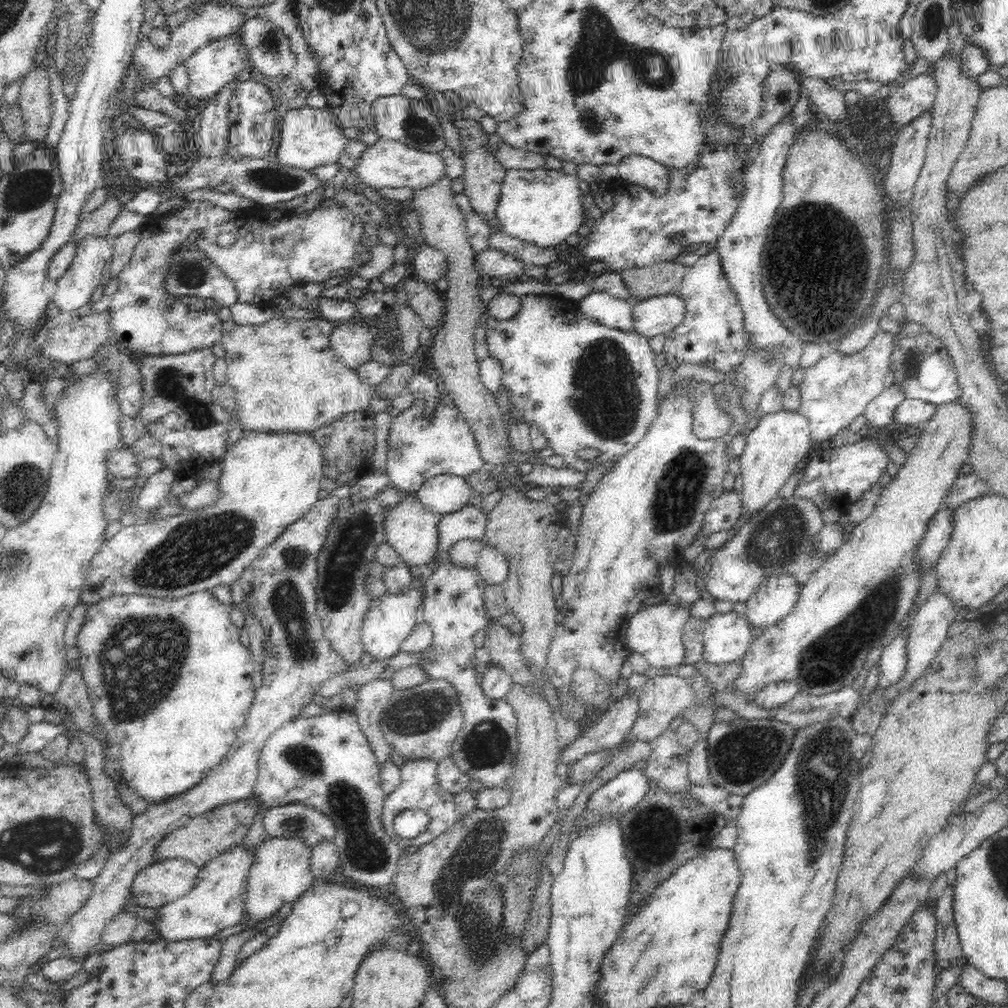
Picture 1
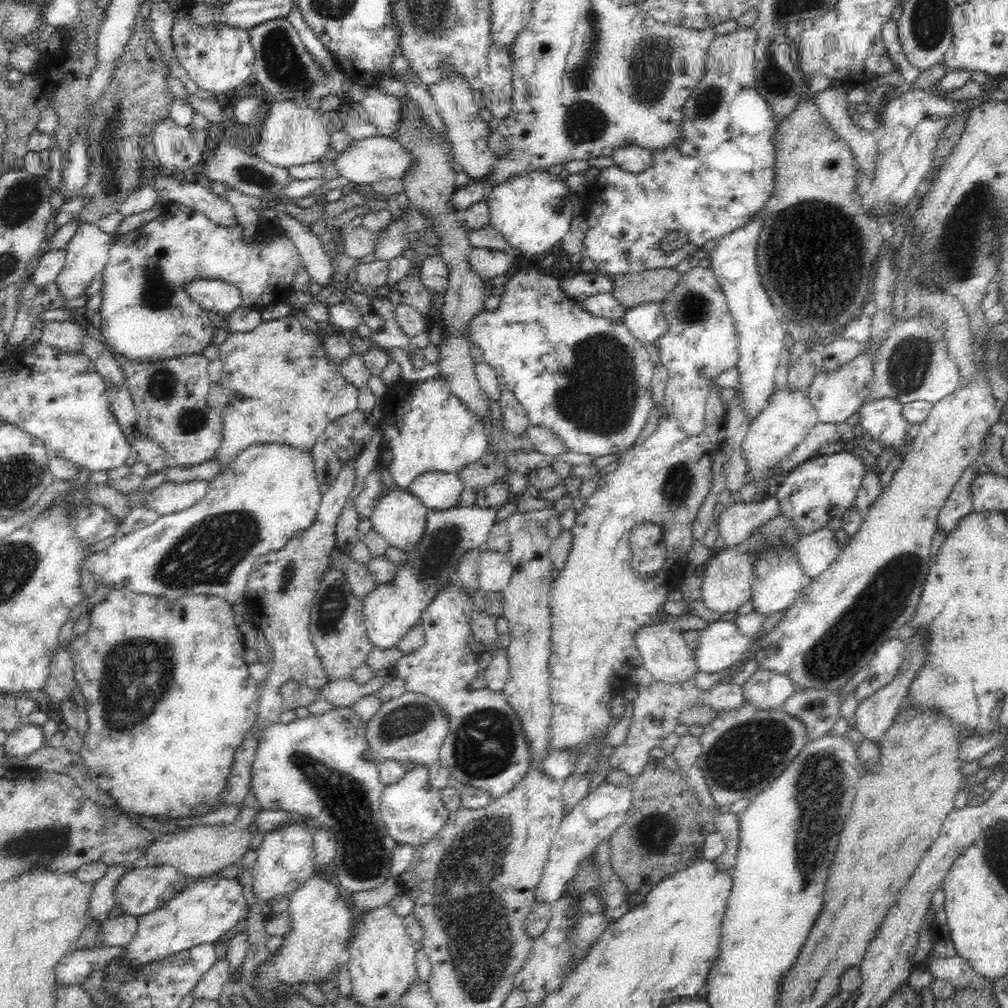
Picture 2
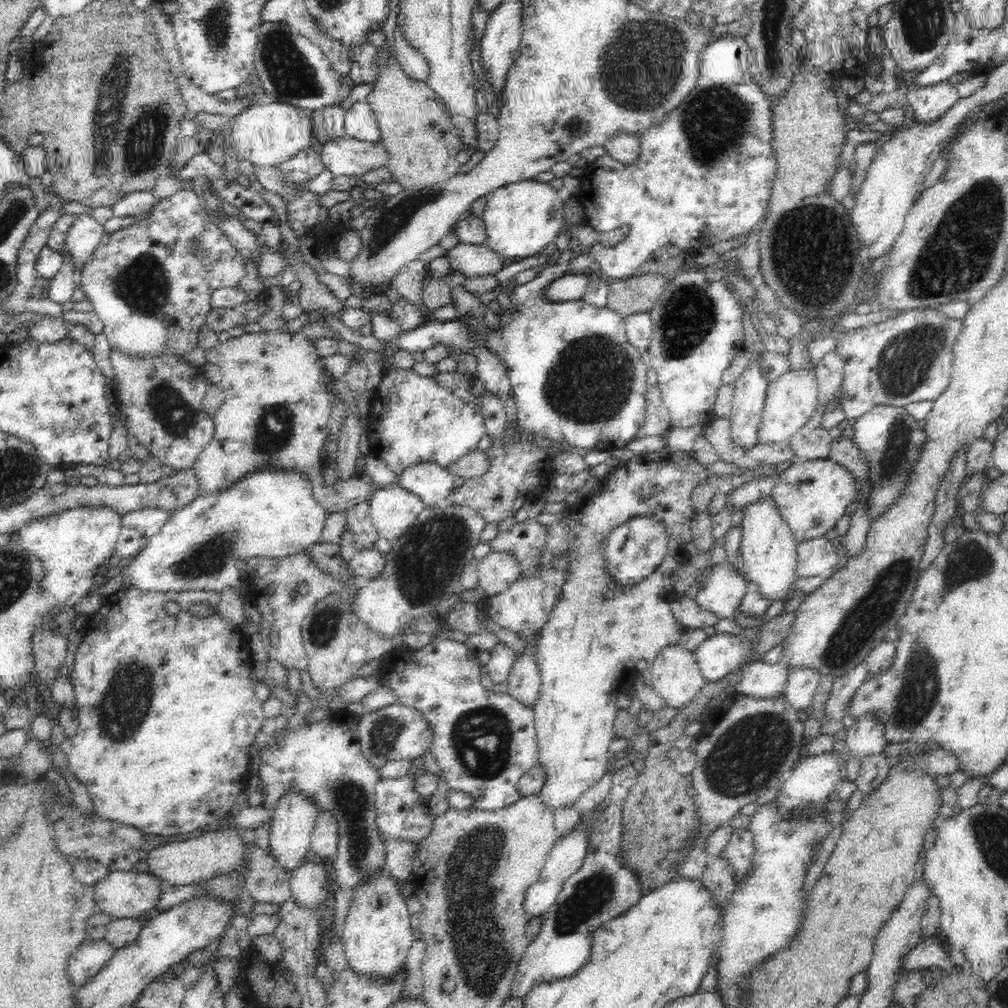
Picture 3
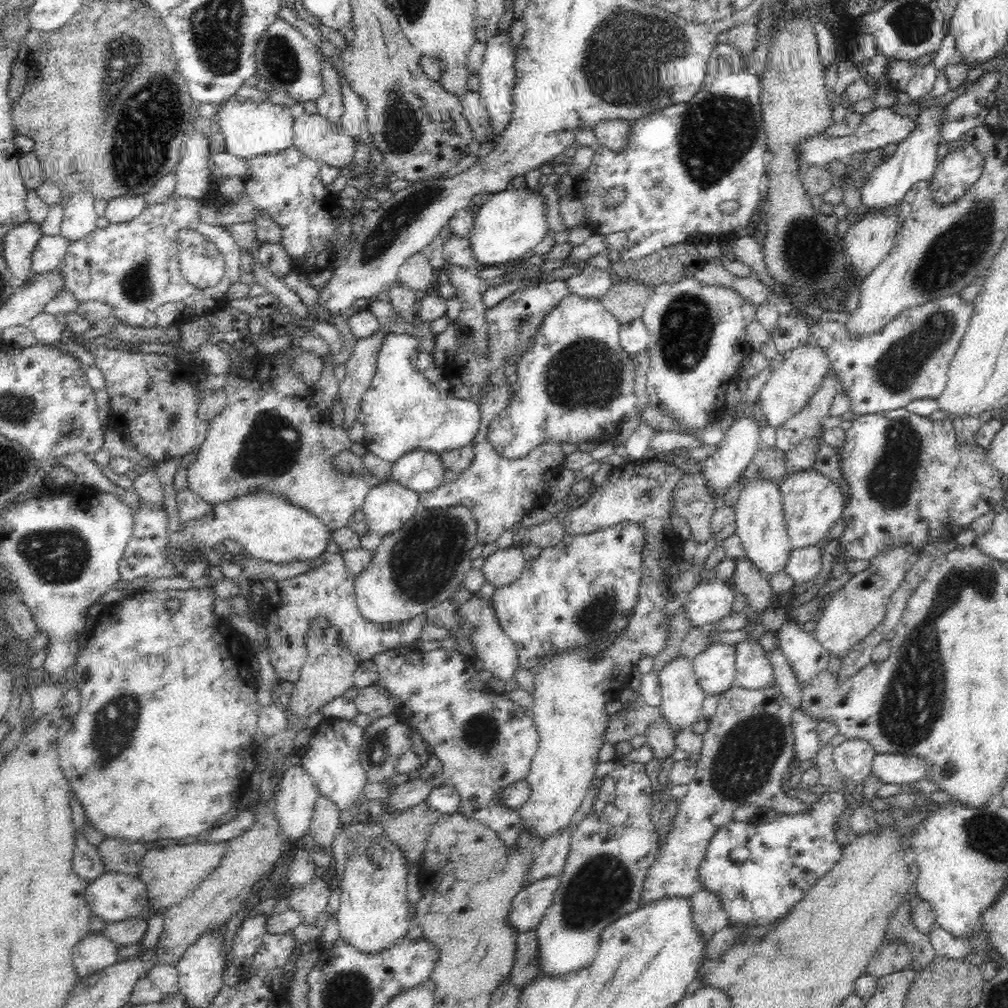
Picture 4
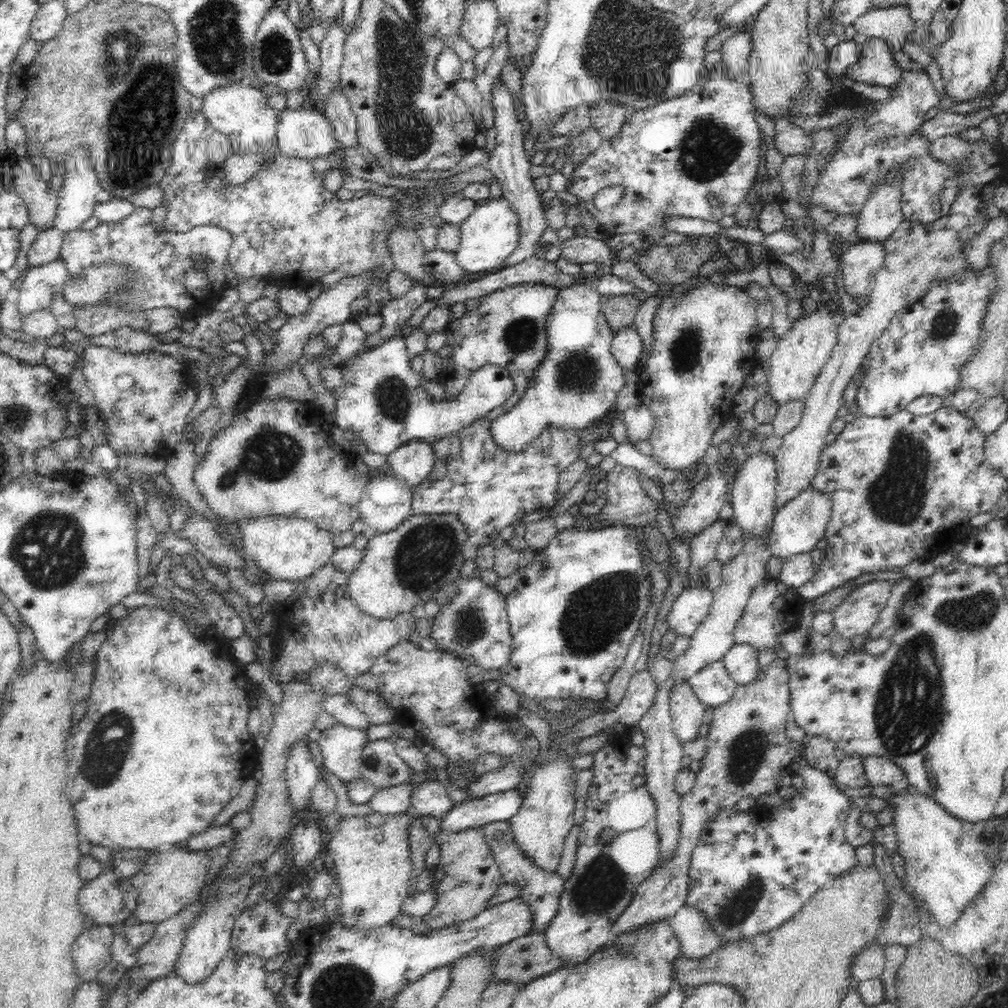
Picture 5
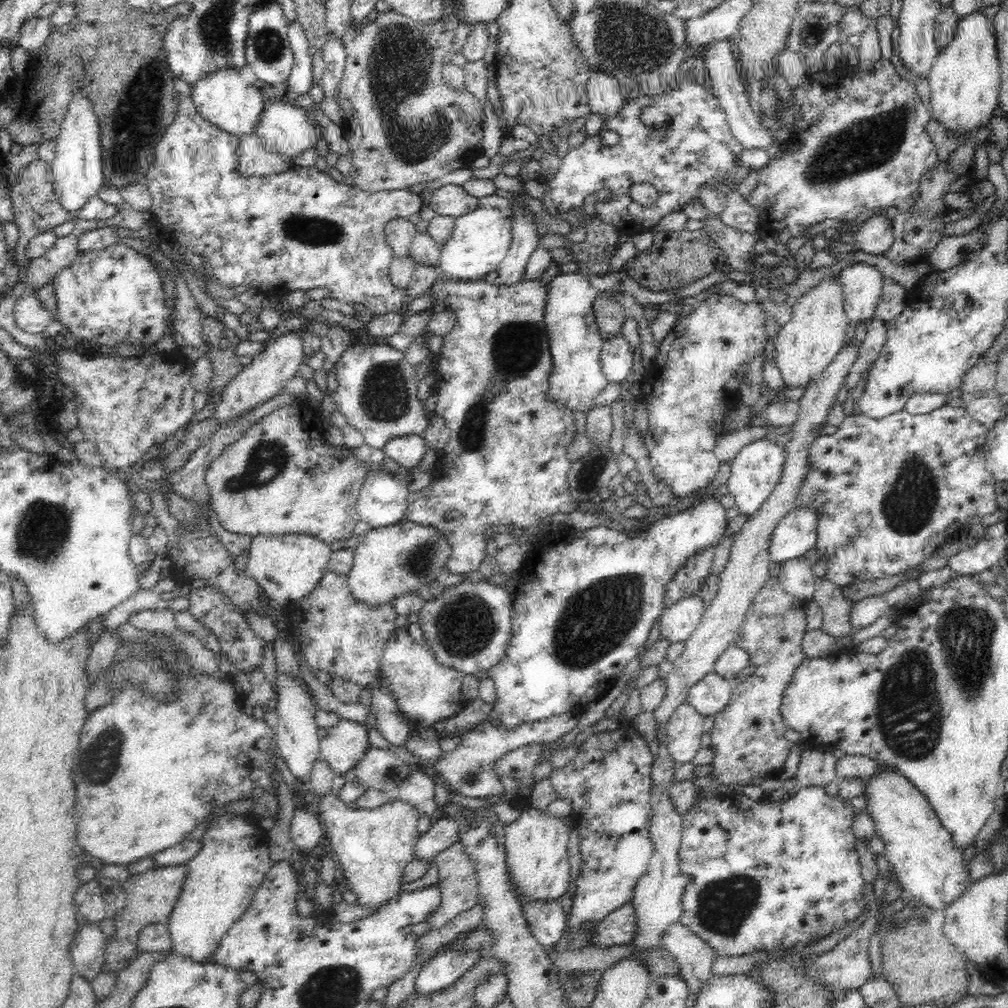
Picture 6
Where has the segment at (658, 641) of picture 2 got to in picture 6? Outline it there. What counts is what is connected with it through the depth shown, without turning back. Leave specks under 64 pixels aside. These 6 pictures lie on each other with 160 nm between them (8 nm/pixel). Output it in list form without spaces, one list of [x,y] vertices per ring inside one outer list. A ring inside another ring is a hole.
[[[681,704],[666,722],[668,753],[676,764],[691,762],[701,748],[704,717],[688,704]]]

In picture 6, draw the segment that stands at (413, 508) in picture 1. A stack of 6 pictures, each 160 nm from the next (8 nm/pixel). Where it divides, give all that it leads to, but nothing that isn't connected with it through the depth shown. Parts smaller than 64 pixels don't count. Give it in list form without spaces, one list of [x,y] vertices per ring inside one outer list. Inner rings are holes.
[[[368,474],[359,492],[356,512],[371,528],[396,524],[405,518],[410,493],[406,481],[392,474]]]

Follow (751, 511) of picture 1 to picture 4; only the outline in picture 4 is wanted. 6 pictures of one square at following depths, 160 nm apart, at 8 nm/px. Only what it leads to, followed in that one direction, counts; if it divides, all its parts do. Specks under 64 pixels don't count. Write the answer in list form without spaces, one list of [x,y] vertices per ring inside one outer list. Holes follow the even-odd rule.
[[[811,336],[804,346],[784,352],[783,361],[775,368],[769,380],[763,386],[759,400],[768,426],[780,428],[784,422],[799,414],[810,402],[813,394],[820,388],[824,375],[831,369],[827,352]]]

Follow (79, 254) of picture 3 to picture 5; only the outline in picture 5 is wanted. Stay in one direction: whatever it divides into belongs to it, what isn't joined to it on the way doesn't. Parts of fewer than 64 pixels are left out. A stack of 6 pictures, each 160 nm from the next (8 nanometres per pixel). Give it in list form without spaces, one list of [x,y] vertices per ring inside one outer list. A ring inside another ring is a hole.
[[[75,149],[65,161],[63,186],[57,198],[57,213],[54,227],[63,233],[78,230],[86,220],[92,218],[97,203],[97,193],[101,191],[97,176],[92,171],[92,156],[88,149]]]

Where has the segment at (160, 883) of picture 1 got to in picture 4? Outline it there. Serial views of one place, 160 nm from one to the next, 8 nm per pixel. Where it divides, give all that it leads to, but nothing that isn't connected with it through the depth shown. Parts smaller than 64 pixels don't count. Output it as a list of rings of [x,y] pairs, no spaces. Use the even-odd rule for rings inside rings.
[[[108,871],[88,883],[85,900],[91,914],[107,923],[140,916],[149,901],[146,883],[140,877]]]

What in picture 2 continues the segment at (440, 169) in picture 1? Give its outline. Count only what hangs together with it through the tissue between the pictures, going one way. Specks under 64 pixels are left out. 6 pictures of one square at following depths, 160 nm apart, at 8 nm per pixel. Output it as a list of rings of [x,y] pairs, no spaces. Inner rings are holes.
[[[382,136],[355,141],[344,153],[340,153],[335,162],[339,176],[346,178],[350,184],[372,185],[384,178],[404,178],[414,165],[413,157],[398,141]]]

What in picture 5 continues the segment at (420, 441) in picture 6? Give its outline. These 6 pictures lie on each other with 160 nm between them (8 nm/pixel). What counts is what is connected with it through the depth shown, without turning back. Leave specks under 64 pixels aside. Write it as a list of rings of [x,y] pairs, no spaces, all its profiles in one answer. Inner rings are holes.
[[[418,440],[398,446],[392,454],[387,456],[392,474],[411,488],[427,480],[434,468],[434,460],[432,445]]]

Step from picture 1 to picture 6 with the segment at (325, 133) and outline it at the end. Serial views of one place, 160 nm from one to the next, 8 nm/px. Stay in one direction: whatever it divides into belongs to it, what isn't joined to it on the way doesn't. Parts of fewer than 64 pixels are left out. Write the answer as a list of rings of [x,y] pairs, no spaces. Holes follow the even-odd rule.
[[[222,68],[222,70],[216,70],[216,72],[204,76],[202,80],[194,82],[194,86],[190,87],[191,98],[204,120],[240,139],[256,131],[267,101],[264,101],[259,84],[248,85],[244,83],[240,71]]]

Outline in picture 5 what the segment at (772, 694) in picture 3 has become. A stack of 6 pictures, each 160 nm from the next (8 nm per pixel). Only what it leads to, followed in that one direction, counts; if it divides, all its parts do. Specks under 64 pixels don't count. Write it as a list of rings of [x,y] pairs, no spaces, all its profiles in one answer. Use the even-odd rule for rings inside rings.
[[[735,643],[722,659],[737,685],[754,683],[762,670],[758,664],[758,650],[750,644]]]

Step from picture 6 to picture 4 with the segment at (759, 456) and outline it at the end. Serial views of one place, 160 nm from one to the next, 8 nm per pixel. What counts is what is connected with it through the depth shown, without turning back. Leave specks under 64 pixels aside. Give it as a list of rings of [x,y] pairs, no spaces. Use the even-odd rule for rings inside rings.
[[[750,480],[741,487],[741,494],[735,505],[735,533],[740,537],[742,548],[747,558],[757,570],[766,577],[782,572],[788,564],[788,556],[792,552],[790,537],[784,522],[783,500],[779,489],[779,481]]]

